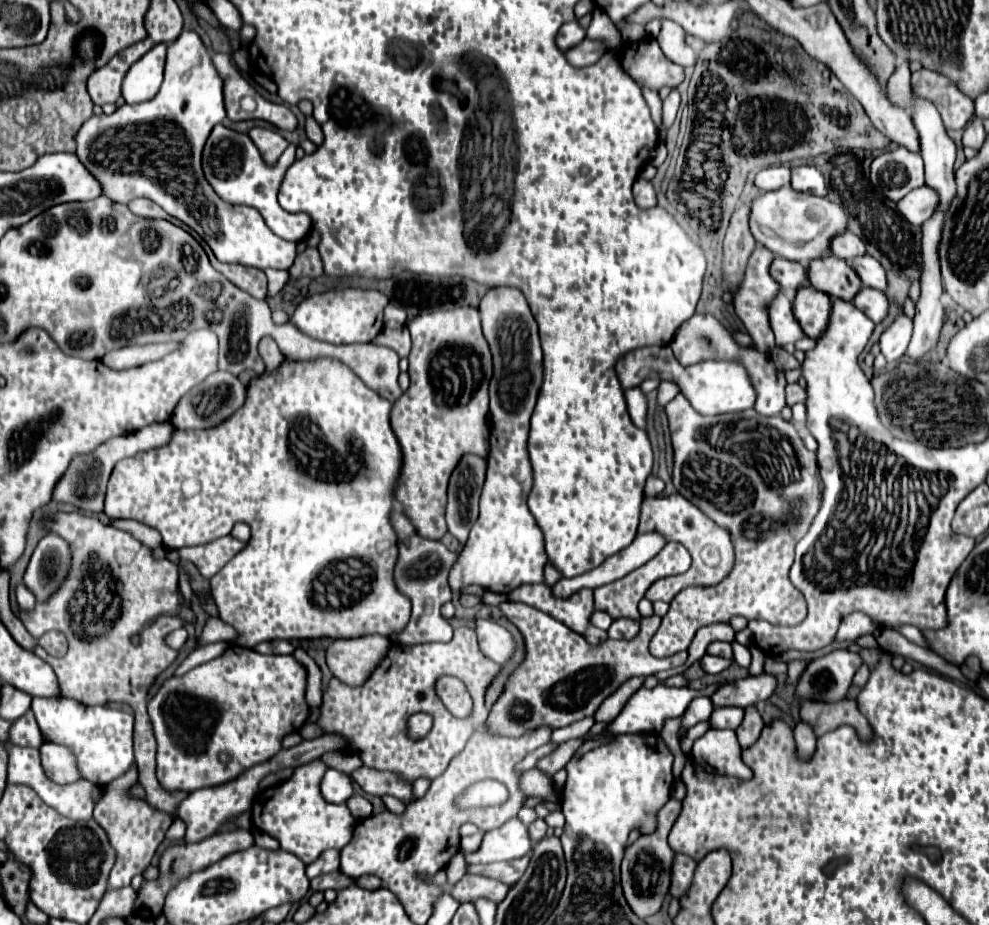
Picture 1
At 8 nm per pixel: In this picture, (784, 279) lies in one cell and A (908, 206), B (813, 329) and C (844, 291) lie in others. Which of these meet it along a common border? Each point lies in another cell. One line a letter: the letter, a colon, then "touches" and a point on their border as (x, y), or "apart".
A: apart
B: touches (798, 288)
C: touches (806, 275)

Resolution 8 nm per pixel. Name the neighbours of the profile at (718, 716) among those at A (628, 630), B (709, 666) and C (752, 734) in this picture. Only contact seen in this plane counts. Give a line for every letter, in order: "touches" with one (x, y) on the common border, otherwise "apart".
A: apart
B: apart
C: touches (741, 720)

